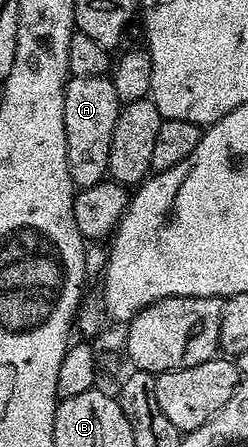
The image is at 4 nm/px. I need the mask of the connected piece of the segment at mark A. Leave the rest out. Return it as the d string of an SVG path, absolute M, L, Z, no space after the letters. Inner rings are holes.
M112 77L75 78L65 84L63 128L67 140L67 164L74 187L84 188L106 181L109 172L111 136L115 132L122 103L115 92Z

